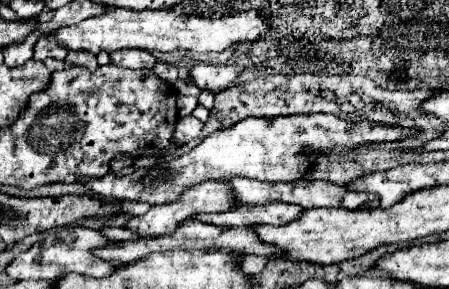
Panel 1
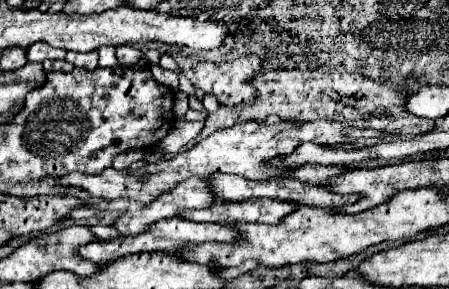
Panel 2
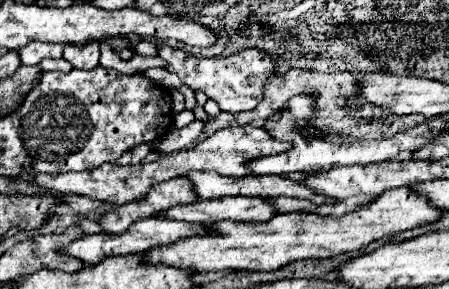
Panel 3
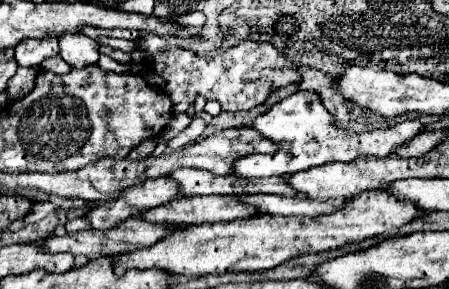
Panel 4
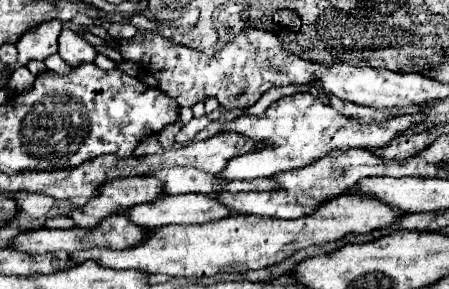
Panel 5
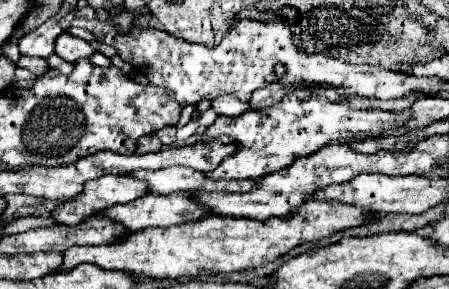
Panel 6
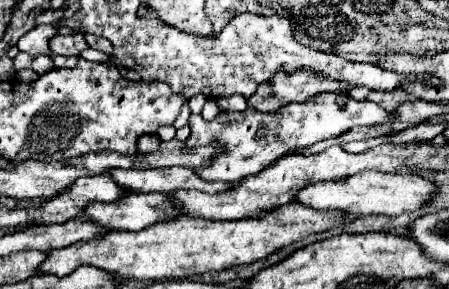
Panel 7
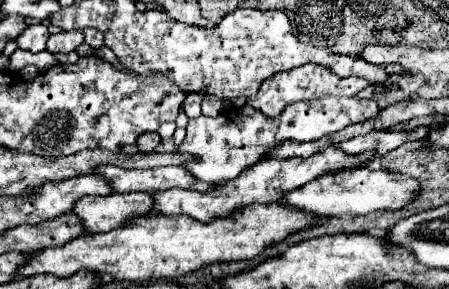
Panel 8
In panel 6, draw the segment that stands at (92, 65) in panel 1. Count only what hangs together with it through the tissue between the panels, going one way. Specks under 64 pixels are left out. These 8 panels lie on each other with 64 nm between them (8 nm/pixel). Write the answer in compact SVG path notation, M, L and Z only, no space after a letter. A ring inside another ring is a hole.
M62 32L56 40L56 54L62 58L62 60L68 60L68 62L78 62L80 58L90 58L94 54L94 48L82 40L82 38L76 38L68 32Z

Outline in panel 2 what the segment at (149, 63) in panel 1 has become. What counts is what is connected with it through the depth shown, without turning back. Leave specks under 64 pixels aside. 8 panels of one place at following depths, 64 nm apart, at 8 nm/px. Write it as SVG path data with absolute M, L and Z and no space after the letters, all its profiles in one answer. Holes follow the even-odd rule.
M120 46L116 48L116 60L120 66L136 66L138 62L144 60L144 52L134 46Z

